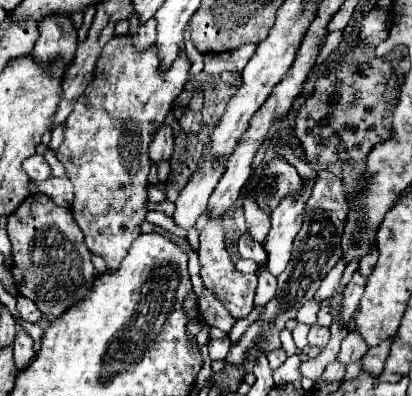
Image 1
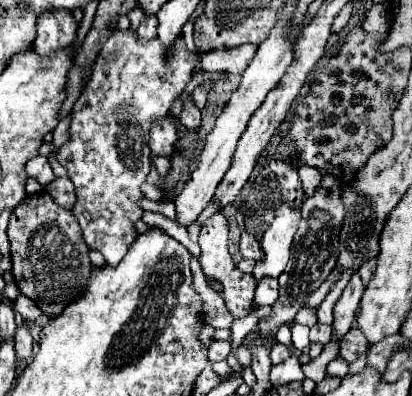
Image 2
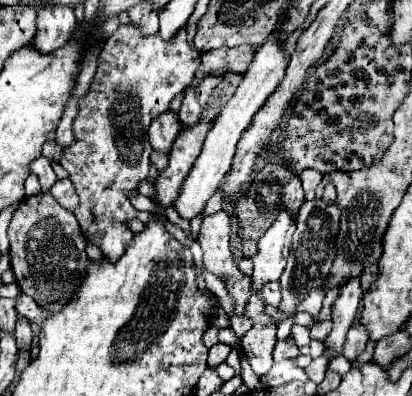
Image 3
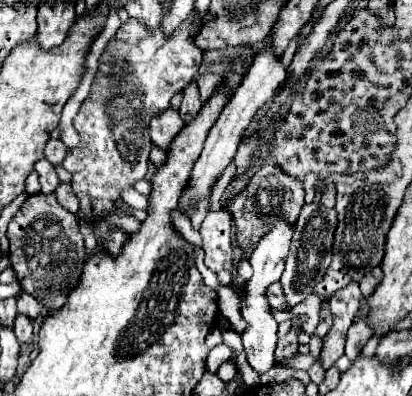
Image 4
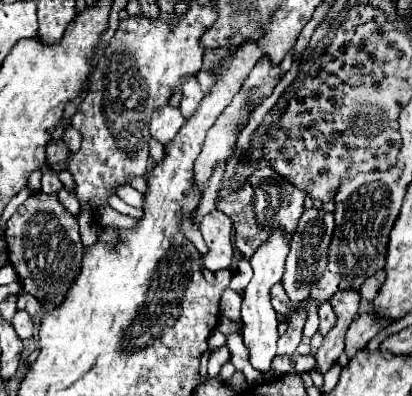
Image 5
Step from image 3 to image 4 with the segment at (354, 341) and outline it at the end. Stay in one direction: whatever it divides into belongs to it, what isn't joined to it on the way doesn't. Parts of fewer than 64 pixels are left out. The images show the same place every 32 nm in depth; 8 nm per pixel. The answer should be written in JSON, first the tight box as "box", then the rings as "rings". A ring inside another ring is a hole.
{"box":[346,318,374,360],"rings":[[[358,318],[348,334],[346,334],[346,356],[350,360],[354,360],[358,354],[360,354],[360,348],[364,348],[364,344],[374,336],[374,328],[364,320],[364,318]]]}

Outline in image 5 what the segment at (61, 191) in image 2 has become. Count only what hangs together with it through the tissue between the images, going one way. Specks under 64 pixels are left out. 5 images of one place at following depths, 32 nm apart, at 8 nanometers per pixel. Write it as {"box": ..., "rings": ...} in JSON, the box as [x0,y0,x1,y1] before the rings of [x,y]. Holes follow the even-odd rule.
{"box":[58,188,80,216],"rings":[[[62,188],[62,190],[58,192],[58,200],[62,202],[62,206],[64,206],[72,216],[76,216],[76,214],[80,212],[80,202],[78,202],[78,198],[72,196],[66,188]]]}

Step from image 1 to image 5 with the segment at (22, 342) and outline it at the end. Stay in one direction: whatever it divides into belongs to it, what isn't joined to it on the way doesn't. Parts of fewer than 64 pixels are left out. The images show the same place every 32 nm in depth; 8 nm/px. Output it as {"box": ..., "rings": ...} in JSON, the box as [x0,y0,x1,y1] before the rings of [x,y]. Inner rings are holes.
{"box":[12,310,34,340],"rings":[[[18,310],[18,312],[14,314],[12,326],[14,326],[16,334],[18,334],[22,340],[30,338],[32,332],[34,332],[34,322],[32,322],[32,318],[28,316],[28,312],[24,312],[24,310]]]}

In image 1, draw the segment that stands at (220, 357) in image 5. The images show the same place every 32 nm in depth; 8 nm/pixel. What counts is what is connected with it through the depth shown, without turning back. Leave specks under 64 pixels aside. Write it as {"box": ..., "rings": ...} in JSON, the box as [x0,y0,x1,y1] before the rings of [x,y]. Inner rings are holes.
{"box":[208,338,230,360],"rings":[[[224,338],[224,340],[210,340],[210,344],[208,344],[210,360],[224,360],[226,354],[228,354],[228,350],[230,350],[228,338]]]}

